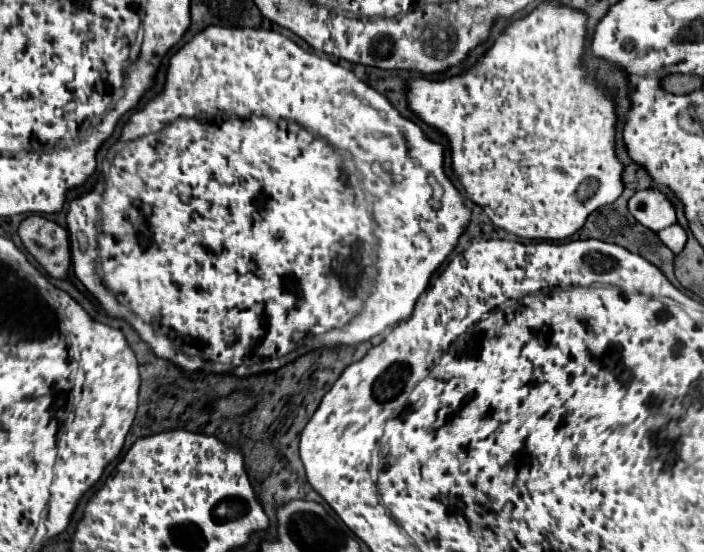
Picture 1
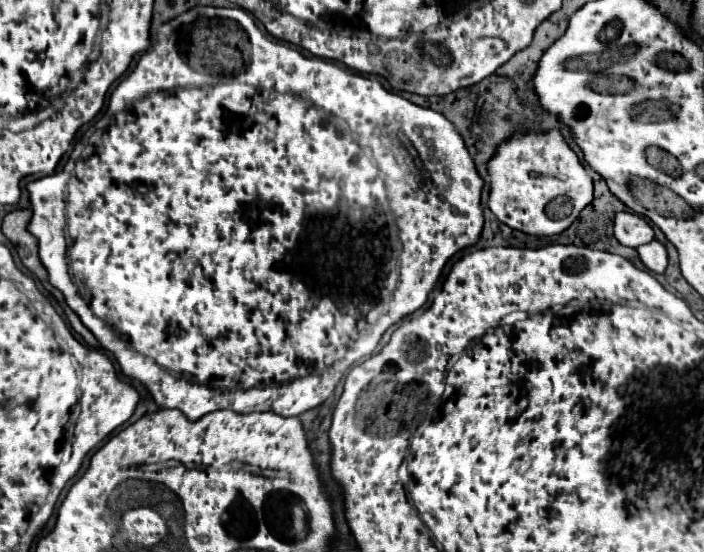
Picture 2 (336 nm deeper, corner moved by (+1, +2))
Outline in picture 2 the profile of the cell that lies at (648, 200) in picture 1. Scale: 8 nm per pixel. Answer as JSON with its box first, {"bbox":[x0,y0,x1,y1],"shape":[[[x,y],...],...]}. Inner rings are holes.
{"bbox":[614,212,654,248],"shape":[[[618,212],[614,218],[614,236],[620,244],[638,248],[654,240],[654,230],[642,216],[632,212]]]}

